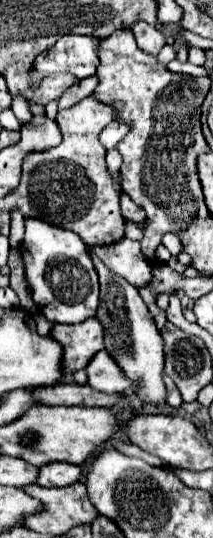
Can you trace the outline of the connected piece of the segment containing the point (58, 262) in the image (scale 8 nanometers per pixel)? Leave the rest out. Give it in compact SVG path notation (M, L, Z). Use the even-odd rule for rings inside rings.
M26 218L26 236L20 246L26 282L40 312L58 324L80 324L98 310L98 274L88 254L88 246L70 230L62 230L48 222Z

